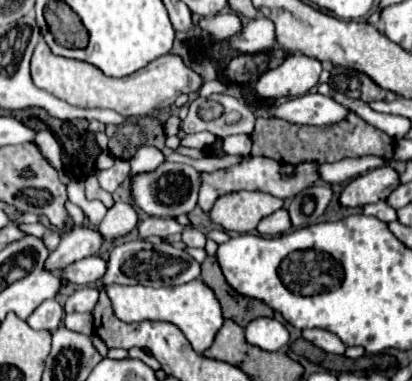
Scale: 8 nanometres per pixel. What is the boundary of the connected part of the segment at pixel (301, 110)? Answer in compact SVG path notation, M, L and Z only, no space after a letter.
M308 92L304 96L286 100L278 106L266 108L272 116L282 118L292 124L312 124L312 126L326 126L332 122L340 122L346 118L348 108L332 100L330 96Z

